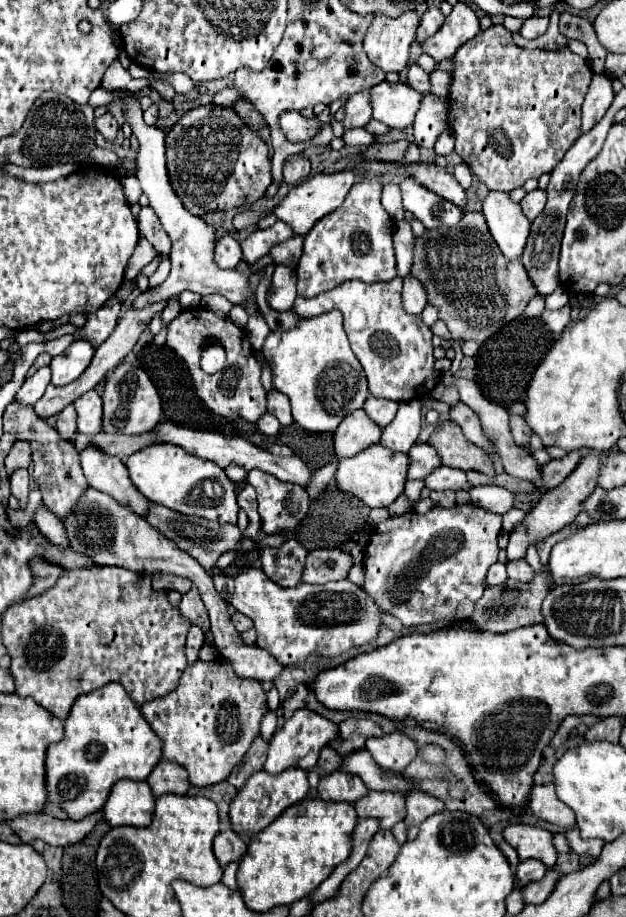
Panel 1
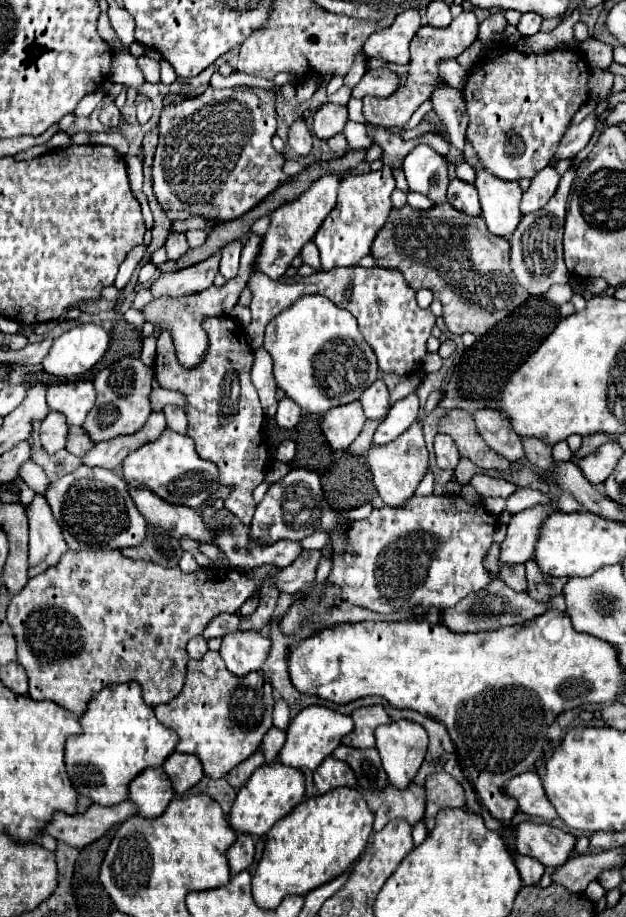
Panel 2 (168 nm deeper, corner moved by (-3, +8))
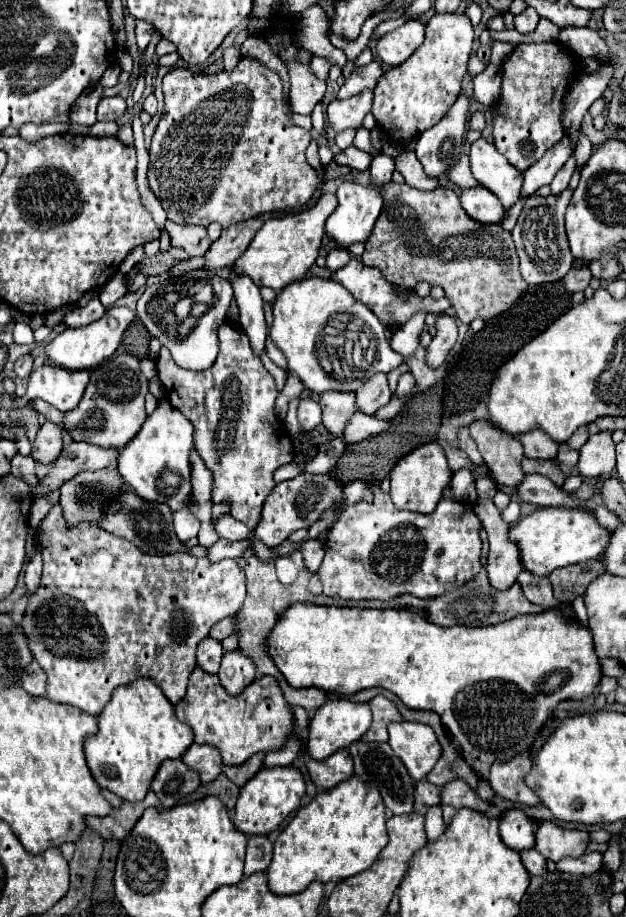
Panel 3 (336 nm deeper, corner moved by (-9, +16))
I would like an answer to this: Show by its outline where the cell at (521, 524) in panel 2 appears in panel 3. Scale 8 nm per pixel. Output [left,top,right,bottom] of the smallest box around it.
[474,500,522,590]

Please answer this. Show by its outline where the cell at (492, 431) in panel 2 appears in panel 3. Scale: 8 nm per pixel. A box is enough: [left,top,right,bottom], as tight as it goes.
[518,430,558,460]

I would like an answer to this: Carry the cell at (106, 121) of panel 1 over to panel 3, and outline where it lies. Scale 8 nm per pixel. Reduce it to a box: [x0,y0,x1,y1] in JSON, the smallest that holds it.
[98,96,126,122]

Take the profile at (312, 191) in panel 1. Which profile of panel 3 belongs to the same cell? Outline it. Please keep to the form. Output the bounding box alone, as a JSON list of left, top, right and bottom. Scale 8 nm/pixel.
[236,192,336,292]

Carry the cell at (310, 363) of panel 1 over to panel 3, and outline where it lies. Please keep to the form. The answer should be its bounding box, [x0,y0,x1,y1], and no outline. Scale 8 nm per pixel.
[272,278,404,394]

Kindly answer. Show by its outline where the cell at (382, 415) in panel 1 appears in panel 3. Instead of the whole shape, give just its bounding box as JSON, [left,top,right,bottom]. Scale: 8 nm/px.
[356,374,392,414]

